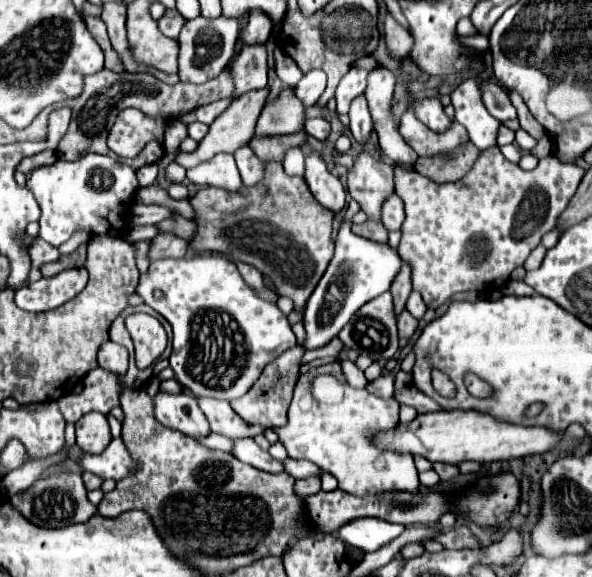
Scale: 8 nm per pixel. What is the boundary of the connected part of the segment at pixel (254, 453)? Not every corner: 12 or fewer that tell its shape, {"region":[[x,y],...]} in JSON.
{"region":[[236,439],[234,457],[268,473],[284,465],[254,439]]}

